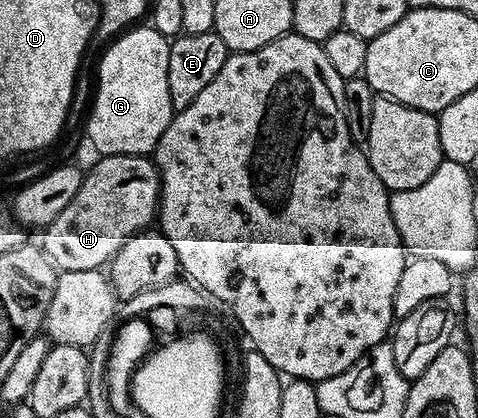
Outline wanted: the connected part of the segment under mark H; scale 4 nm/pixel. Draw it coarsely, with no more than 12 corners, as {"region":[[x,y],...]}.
{"region":[[100,155],[43,232],[61,271],[99,271],[151,228],[160,171]]}

